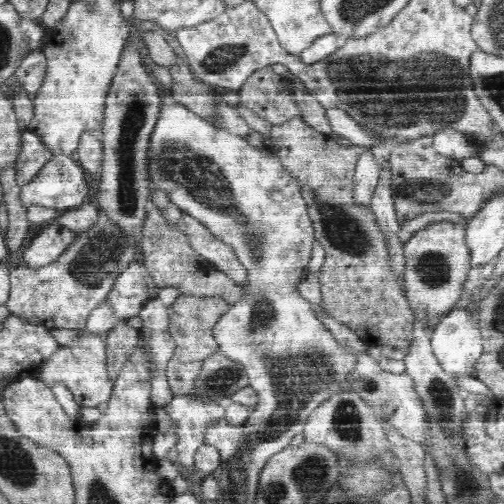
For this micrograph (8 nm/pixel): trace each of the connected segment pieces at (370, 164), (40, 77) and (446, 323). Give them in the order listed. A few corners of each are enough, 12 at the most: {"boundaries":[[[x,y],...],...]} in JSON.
{"boundaries":[[[371,152],[358,156],[354,200],[368,208],[380,166]],[[36,48],[22,59],[15,76],[33,97],[46,76],[46,57]],[[482,296],[431,331],[442,371],[476,378],[483,353]]]}

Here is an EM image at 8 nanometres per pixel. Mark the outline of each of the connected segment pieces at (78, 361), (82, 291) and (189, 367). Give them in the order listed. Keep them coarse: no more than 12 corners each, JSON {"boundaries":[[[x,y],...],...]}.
{"boundaries":[[[98,334],[61,345],[38,374],[65,384],[84,407],[108,402],[113,384]],[[101,211],[54,263],[11,266],[6,306],[81,329],[137,252]],[[180,296],[168,307],[176,342],[166,379],[192,394],[202,363],[220,352],[215,322],[231,305]]]}

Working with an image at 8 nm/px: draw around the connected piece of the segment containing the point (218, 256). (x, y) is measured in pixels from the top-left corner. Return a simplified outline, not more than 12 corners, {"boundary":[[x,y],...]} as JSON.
{"boundary":[[182,212],[195,252],[234,282],[247,280],[234,250],[193,216]]}

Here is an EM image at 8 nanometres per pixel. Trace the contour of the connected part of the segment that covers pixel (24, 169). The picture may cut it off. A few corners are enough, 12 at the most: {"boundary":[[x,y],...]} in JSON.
{"boundary":[[21,134],[16,184],[28,184],[53,155],[37,134]]}

